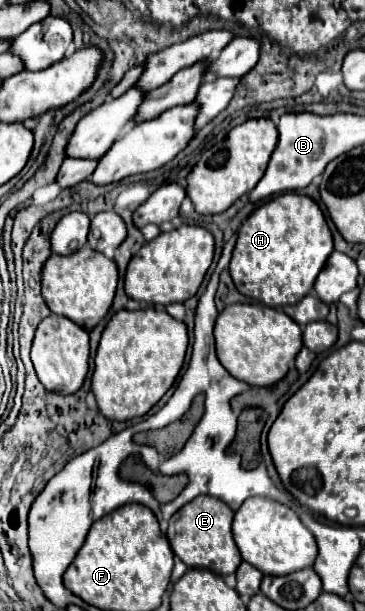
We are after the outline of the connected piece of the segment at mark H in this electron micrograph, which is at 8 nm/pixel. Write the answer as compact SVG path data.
M285 192L257 206L241 224L229 274L243 296L269 308L283 308L309 294L331 252L333 238L321 208L309 196Z

